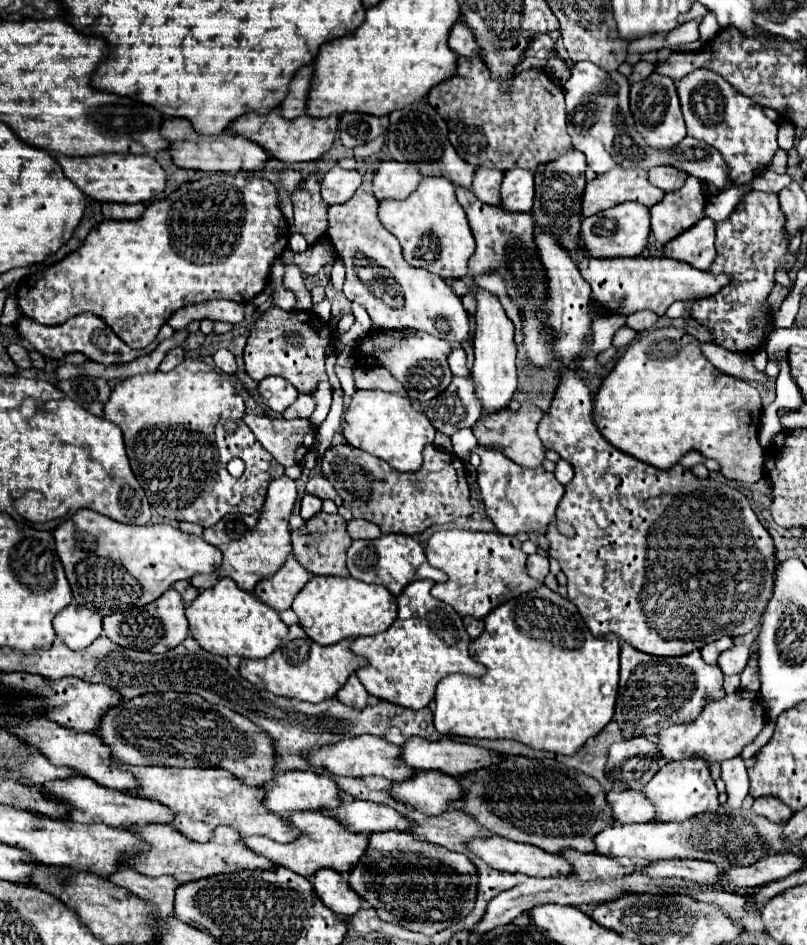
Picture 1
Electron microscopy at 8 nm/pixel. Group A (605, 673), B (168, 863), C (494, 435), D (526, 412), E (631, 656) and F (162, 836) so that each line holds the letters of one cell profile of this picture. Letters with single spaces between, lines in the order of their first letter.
A
B F
C D
E

